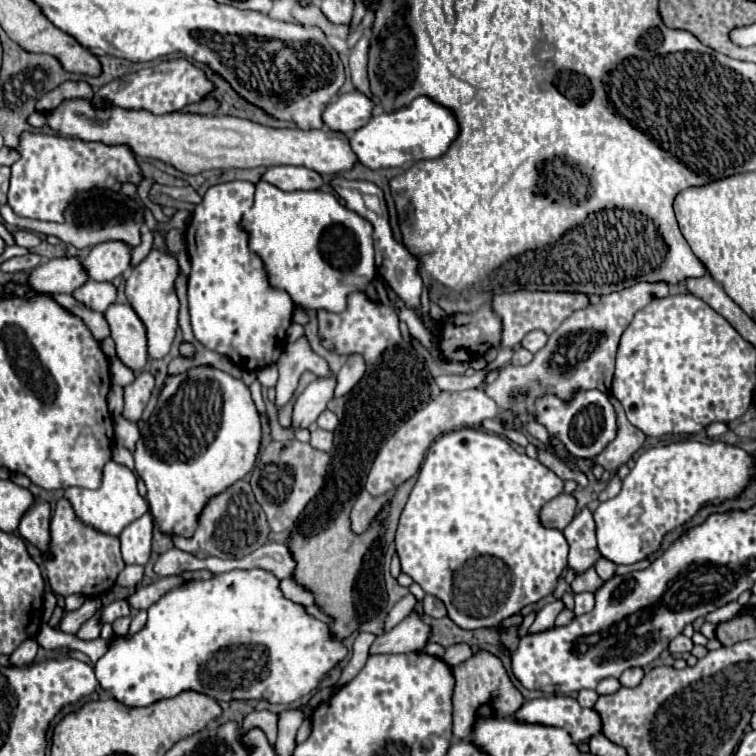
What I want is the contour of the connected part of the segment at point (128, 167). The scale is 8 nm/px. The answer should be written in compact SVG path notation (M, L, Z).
M23 133L19 145L21 159L11 167L11 187L7 203L15 215L37 219L37 221L63 221L65 207L73 201L79 191L91 187L119 189L121 183L141 181L141 169L129 147L111 147L105 143L87 143L71 137L57 135L33 135Z

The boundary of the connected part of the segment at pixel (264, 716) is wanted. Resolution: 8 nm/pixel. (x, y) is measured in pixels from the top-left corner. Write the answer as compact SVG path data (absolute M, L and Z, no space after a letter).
M253 711L253 713L249 713L245 717L243 729L245 731L255 729L255 727L261 729L267 735L269 743L273 745L275 739L277 739L277 719L279 719L279 715L277 713L271 713L271 711Z

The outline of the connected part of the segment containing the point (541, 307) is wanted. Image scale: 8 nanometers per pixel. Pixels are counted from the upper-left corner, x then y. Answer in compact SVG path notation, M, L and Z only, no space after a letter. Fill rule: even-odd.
M515 291L493 297L493 309L503 319L503 343L501 347L517 347L521 339L535 329L551 335L573 311L589 305L589 297L581 293L545 293L545 291Z

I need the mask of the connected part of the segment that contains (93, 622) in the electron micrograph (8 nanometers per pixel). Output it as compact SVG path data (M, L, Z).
M97 611L93 617L89 617L81 625L81 629L77 631L77 637L79 639L95 639L95 637L99 637L99 631L101 631L101 613Z

